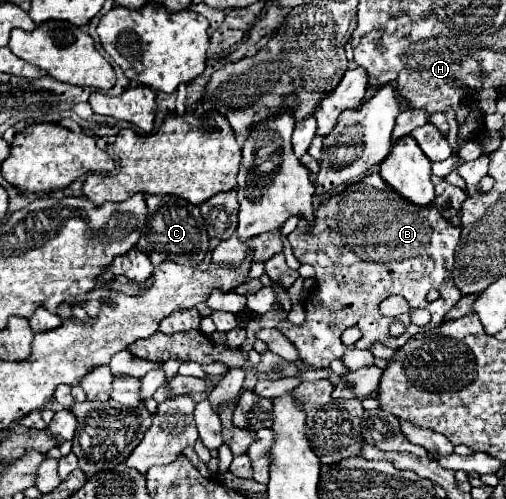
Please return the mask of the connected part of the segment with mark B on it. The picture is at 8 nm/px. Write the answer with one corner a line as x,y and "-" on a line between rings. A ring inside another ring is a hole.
370,172
358,184
348,186
344,192
332,196
326,202
320,202
316,208
316,214
314,214
312,230
308,230
308,224
300,222
298,228
288,234
288,242
294,250
294,256
300,262
308,262
314,266
316,284
314,284
314,292
310,294
310,300
304,306
306,322
296,326
290,320
280,320
276,328
298,348
302,362
306,362
312,368
328,368
332,360
344,356
344,346
340,342
340,334
350,326
356,326
362,332
362,338
354,344
354,348
370,350
376,342
380,342
392,350
398,350
400,346
404,346
408,342
408,338
422,332
422,328
418,328
410,322
410,314
402,314
396,320
406,328
406,332
398,338
392,338
390,336
390,318
380,314
378,304
384,298
388,298
390,294
400,294
406,298
406,302
410,304
412,310
426,308
432,314
434,320
428,324
428,328
440,326
444,322
444,316
462,298
462,294
456,288
454,278
452,278
454,250
458,246
460,234
462,234
462,228
454,226
450,220
446,220
438,212
436,204
430,204
424,208
410,204
408,200
402,200
400,194
396,194
380,178
378,172
-
432,288
436,288
440,292
440,298
434,302
430,302
426,298

